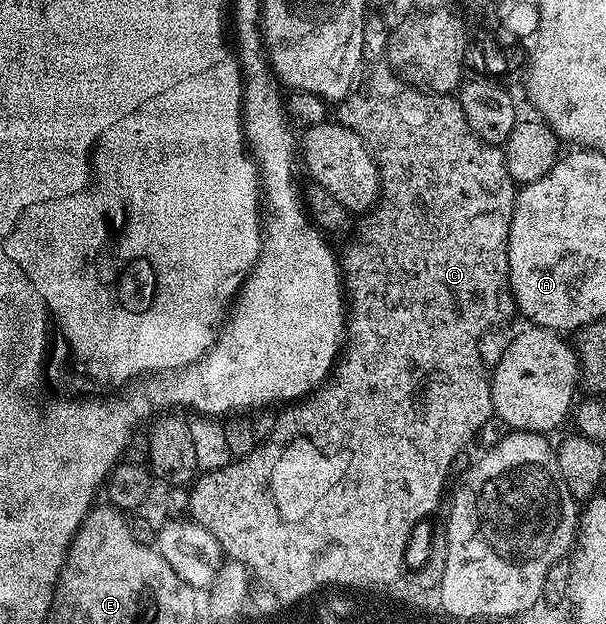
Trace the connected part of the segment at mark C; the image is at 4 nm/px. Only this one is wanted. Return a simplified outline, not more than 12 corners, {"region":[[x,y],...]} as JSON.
{"region":[[382,67],[346,344],[196,517],[277,602],[381,582],[493,420],[518,192]]}

